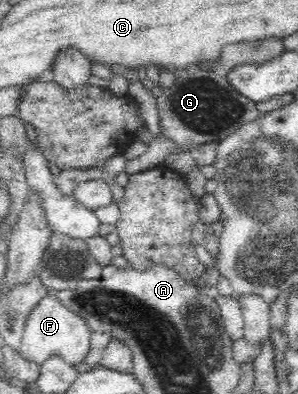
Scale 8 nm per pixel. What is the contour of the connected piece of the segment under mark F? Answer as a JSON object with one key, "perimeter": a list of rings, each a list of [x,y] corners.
{"perimeter":[[[49,290],[49,293],[32,308],[25,320],[24,334],[21,339],[23,342],[21,357],[40,364],[48,357],[58,355],[65,363],[74,365],[83,361],[85,354],[89,351],[90,335],[84,319],[69,308],[65,308],[53,291]]]}

